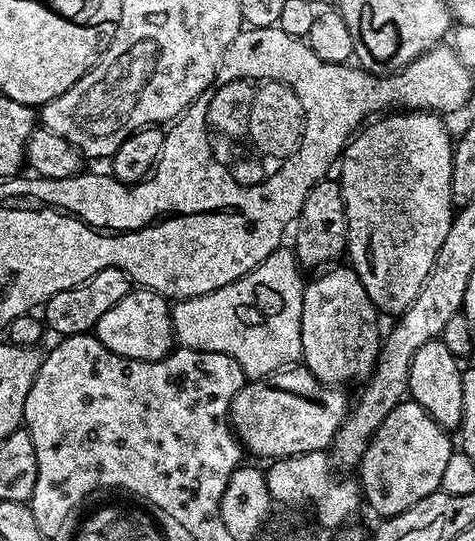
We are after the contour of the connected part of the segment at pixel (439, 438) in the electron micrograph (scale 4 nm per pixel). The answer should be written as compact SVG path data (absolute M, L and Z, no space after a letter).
M415 400L403 401L387 415L377 434L369 442L359 460L357 479L366 507L376 512L376 517L396 516L409 506L417 506L421 498L440 491L441 477L453 444L448 429L442 428Z

